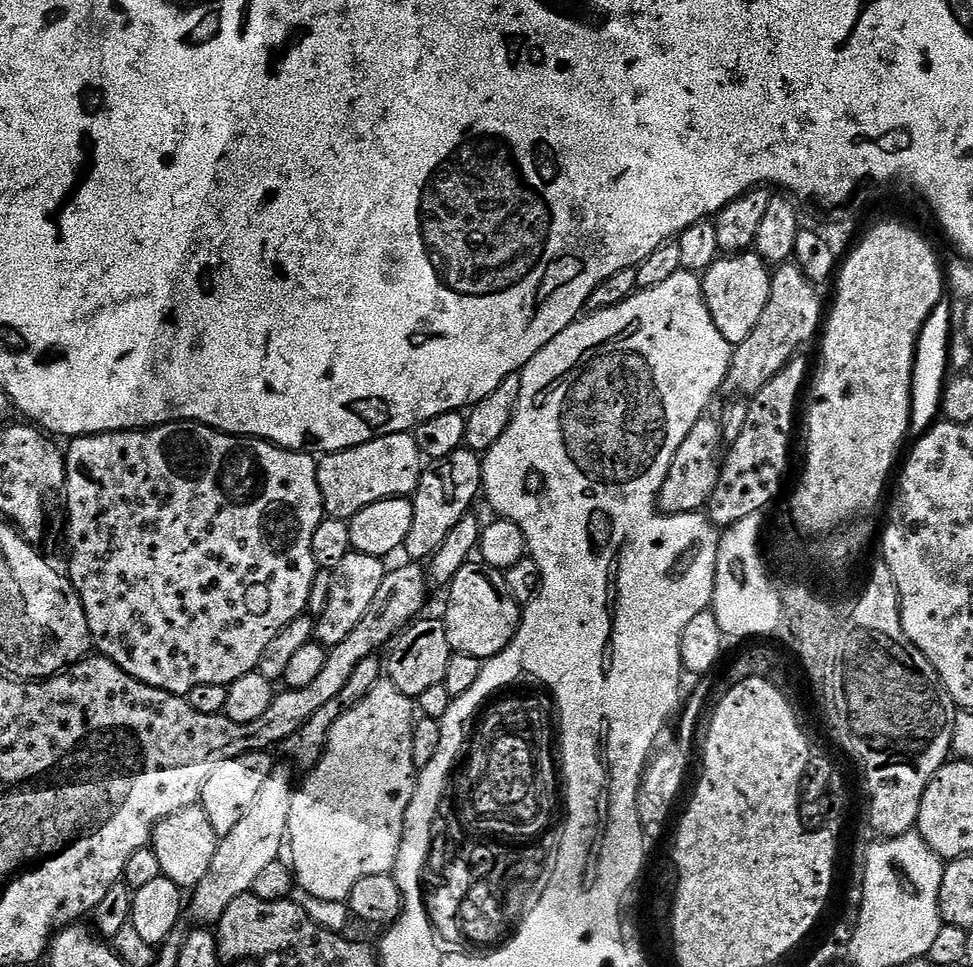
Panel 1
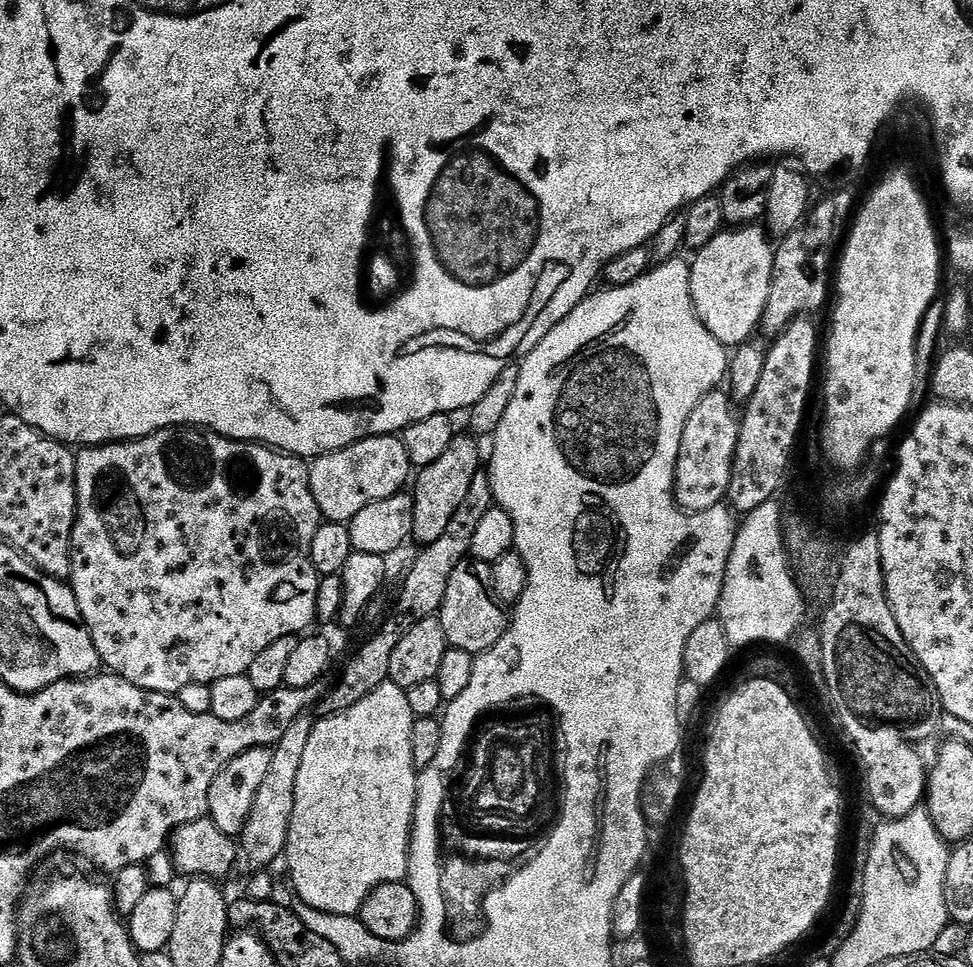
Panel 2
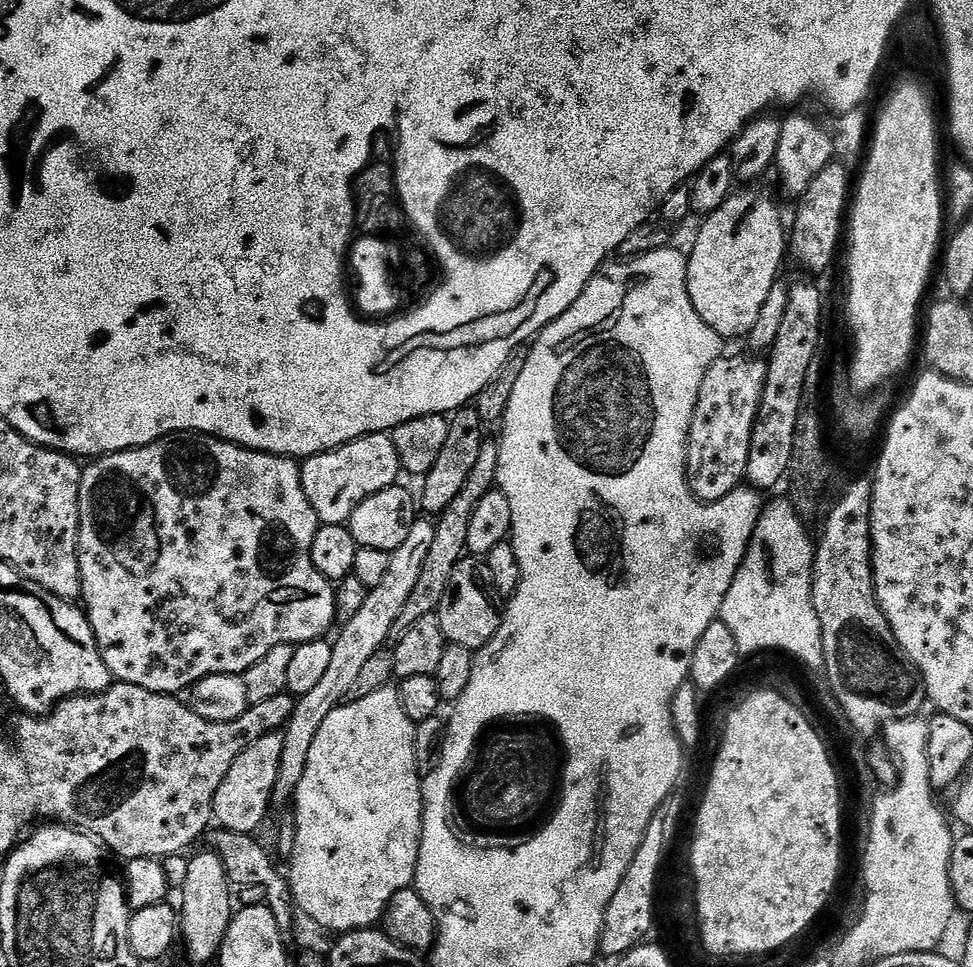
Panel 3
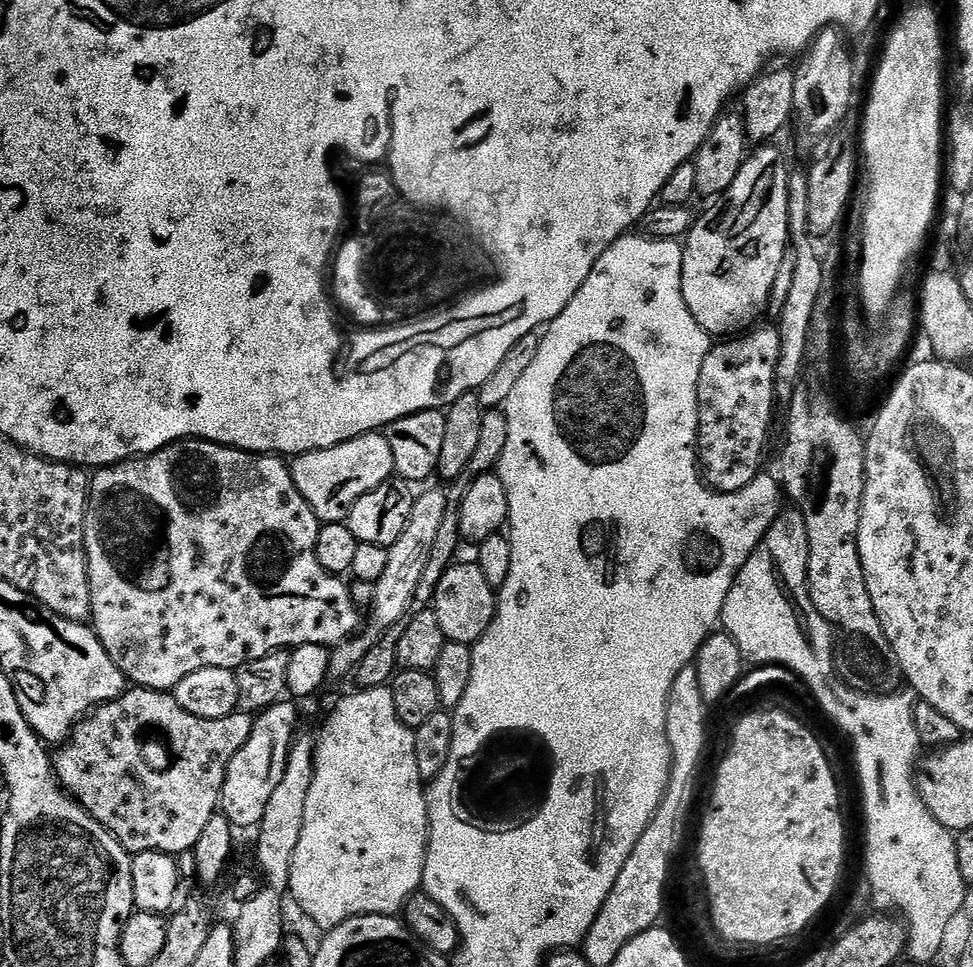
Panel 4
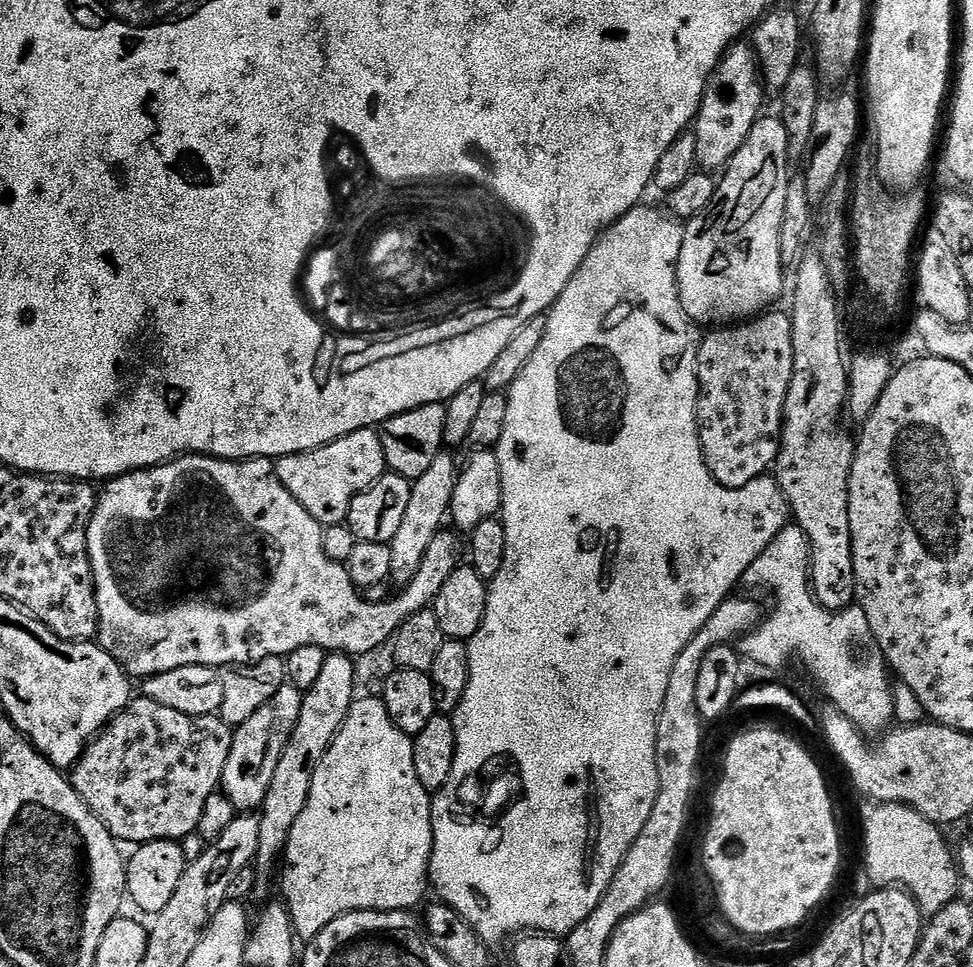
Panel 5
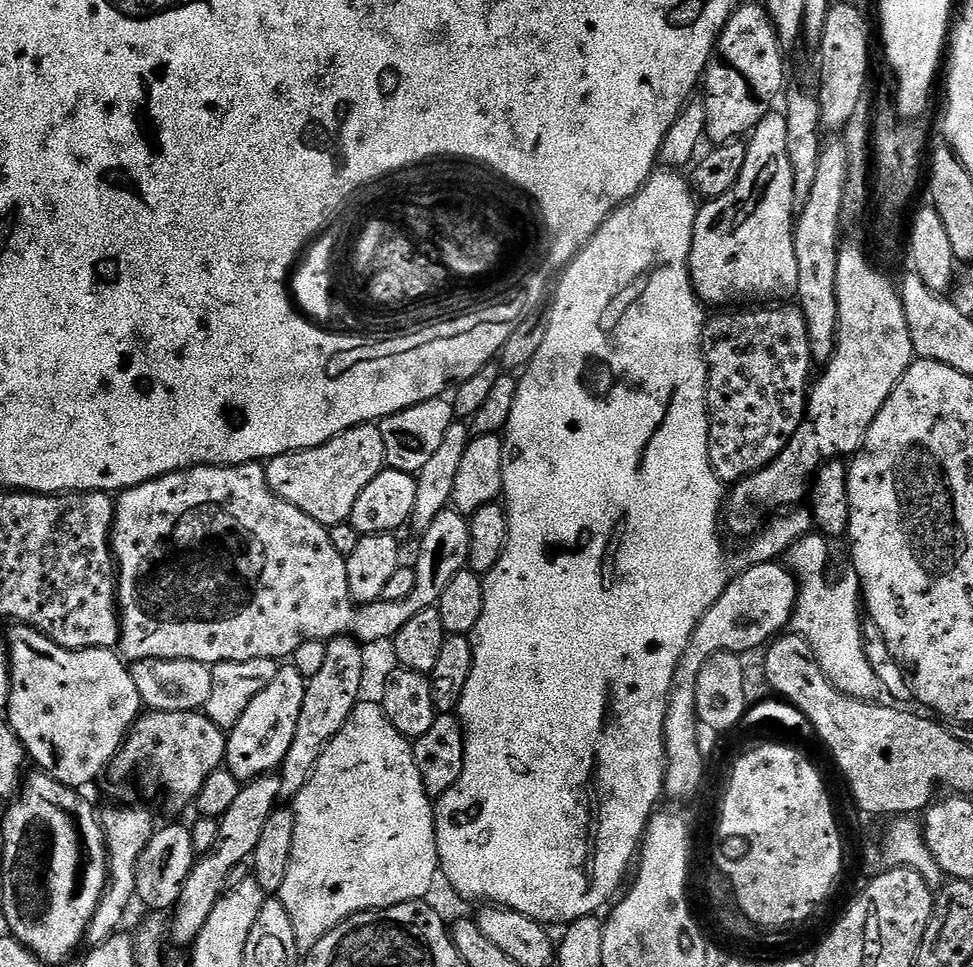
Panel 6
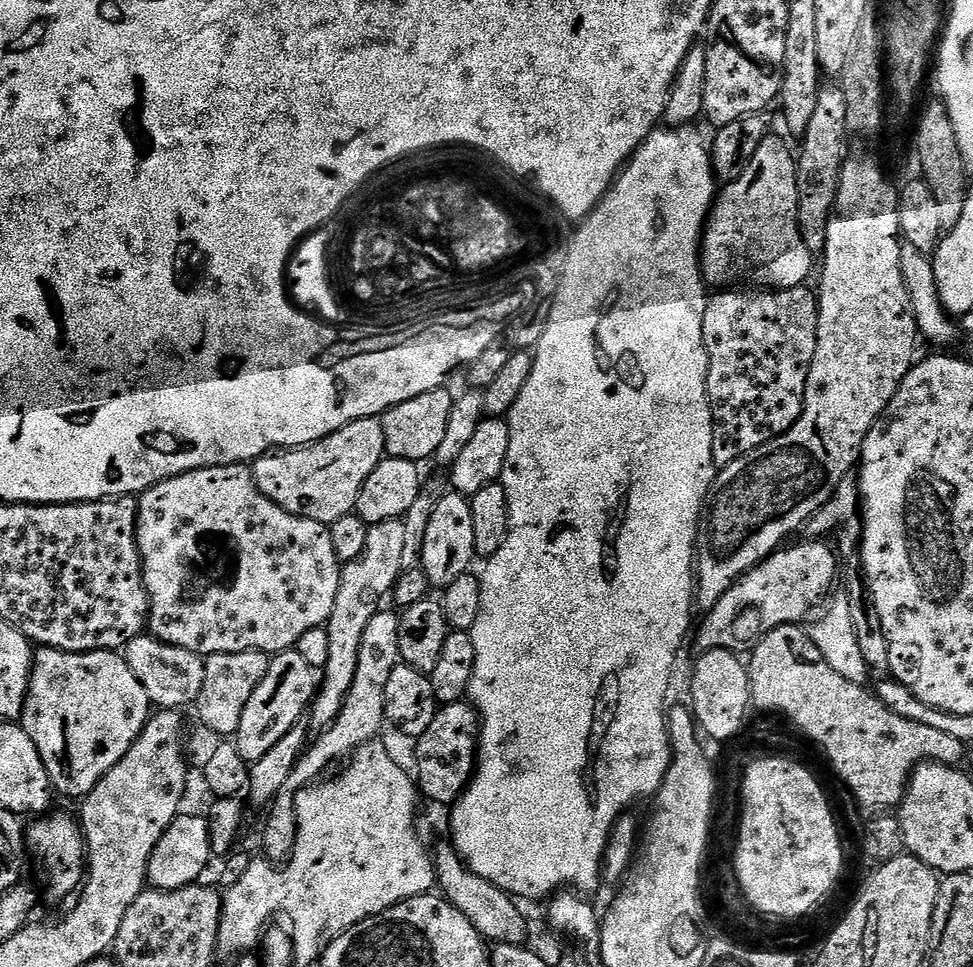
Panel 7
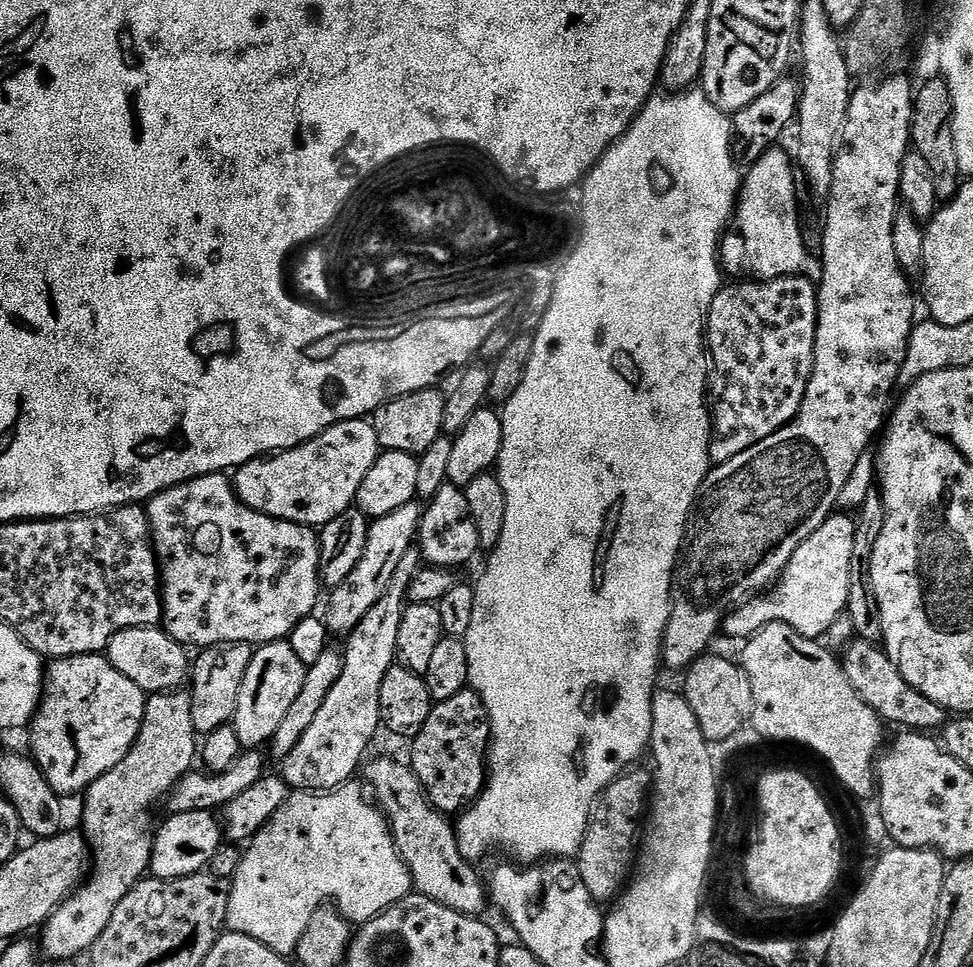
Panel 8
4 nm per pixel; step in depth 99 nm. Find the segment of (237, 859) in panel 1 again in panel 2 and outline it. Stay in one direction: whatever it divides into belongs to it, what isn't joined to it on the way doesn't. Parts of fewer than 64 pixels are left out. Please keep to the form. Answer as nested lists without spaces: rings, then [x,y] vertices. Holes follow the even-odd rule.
[[[311,715],[296,719],[278,743],[272,748],[272,757],[266,778],[254,798],[250,818],[238,837],[239,847],[248,855],[248,860],[256,870],[264,870],[276,859],[285,855],[288,846],[290,818],[294,814],[294,786],[298,786],[298,770],[302,767],[302,757],[310,742],[314,720]]]

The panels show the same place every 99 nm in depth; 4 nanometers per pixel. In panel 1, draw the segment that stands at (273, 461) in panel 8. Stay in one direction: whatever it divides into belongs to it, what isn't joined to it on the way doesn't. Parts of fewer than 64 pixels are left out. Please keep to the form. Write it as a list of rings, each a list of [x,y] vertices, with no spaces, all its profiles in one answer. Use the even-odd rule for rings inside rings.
[[[412,432],[379,436],[362,446],[321,455],[316,473],[325,513],[333,520],[349,521],[374,502],[382,502],[395,496],[411,497],[420,485],[420,476],[425,467],[425,457],[421,456]]]

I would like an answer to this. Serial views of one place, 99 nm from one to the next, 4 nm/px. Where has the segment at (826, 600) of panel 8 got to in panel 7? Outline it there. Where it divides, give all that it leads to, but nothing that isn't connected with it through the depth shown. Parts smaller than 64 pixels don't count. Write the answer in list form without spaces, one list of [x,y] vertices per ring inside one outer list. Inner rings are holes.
[[[824,542],[803,543],[785,546],[772,555],[770,559],[763,560],[758,567],[750,570],[742,579],[735,580],[730,586],[730,590],[726,590],[726,594],[722,594],[722,598],[718,598],[715,606],[703,613],[704,621],[701,622],[700,629],[697,627],[694,632],[697,649],[700,652],[721,648],[737,654],[744,654],[755,648],[756,643],[763,636],[770,634],[776,628],[781,628],[787,624],[799,625],[804,622],[800,620],[806,619],[808,611],[827,594],[828,587],[831,586],[832,579],[836,576],[838,556],[831,547],[828,549]]]

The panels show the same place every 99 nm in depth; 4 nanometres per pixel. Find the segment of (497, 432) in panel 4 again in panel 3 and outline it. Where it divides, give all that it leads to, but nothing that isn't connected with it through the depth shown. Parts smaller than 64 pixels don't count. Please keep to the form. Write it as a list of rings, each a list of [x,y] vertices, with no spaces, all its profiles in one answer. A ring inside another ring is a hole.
[[[486,442],[478,454],[476,465],[470,469],[462,490],[458,490],[457,496],[450,501],[450,506],[446,506],[446,510],[442,510],[440,515],[435,517],[434,543],[426,553],[426,562],[422,565],[422,572],[418,574],[418,582],[415,583],[406,606],[402,606],[402,614],[398,614],[398,619],[394,622],[393,633],[410,630],[410,626],[414,626],[418,618],[439,609],[442,594],[446,594],[450,574],[454,574],[454,566],[458,566],[466,556],[466,533],[470,530],[470,514],[474,514],[478,502],[482,502],[482,498],[486,498],[486,494],[496,488],[499,453],[499,443]]]

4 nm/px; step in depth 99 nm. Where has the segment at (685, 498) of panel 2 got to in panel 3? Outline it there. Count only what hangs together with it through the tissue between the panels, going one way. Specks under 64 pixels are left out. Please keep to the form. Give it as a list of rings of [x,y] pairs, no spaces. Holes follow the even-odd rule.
[[[725,355],[715,360],[710,370],[706,370],[706,378],[702,378],[702,386],[698,390],[698,402],[688,431],[684,468],[689,491],[704,504],[726,498],[726,494],[745,483],[746,461],[750,459],[750,434],[754,434],[754,422],[762,402],[768,369],[763,359],[745,355]]]

